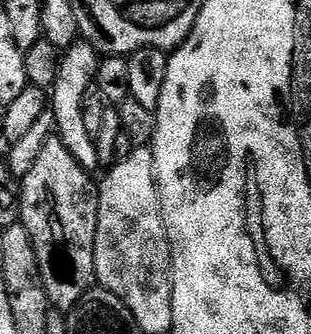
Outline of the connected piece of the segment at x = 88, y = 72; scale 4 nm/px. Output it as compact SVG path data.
M77 42L74 46L63 49L58 74L50 89L50 111L55 135L66 146L66 150L74 154L78 163L89 170L99 169L101 162L98 158L95 136L86 134L86 122L82 119L82 98L86 90L93 87L101 59L101 53L87 42Z

